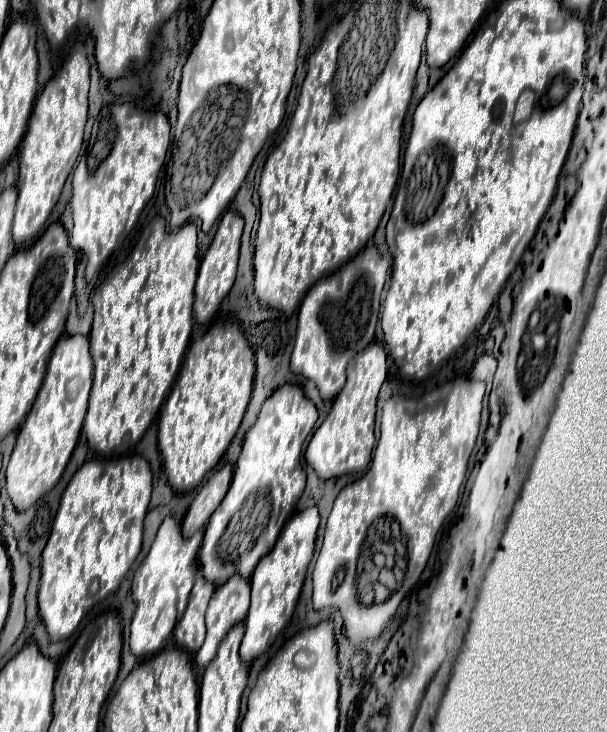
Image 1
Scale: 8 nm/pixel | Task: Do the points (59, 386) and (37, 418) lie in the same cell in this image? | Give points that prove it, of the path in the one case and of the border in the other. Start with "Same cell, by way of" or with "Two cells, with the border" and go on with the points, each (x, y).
Same cell, by way of (59, 397)

